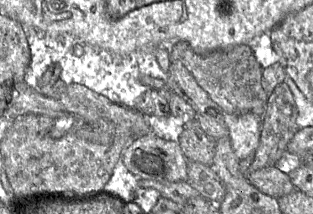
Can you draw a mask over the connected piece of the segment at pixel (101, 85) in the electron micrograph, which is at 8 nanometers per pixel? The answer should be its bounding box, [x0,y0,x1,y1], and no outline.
[23,27,167,109]

